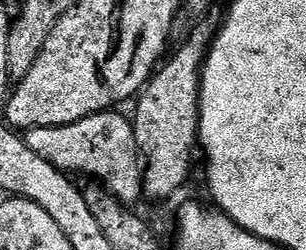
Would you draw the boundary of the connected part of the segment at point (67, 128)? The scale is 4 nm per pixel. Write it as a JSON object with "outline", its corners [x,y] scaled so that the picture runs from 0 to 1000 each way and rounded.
{"outline":[[[376,436],[324,444],[314,460],[239,484],[196,508],[111,508],[82,532],[95,596],[147,644],[160,644],[190,684],[235,704],[301,700],[301,720],[333,724],[363,776],[408,820],[431,820],[474,764],[474,668],[461,648],[461,596],[448,580],[441,500]]]}

